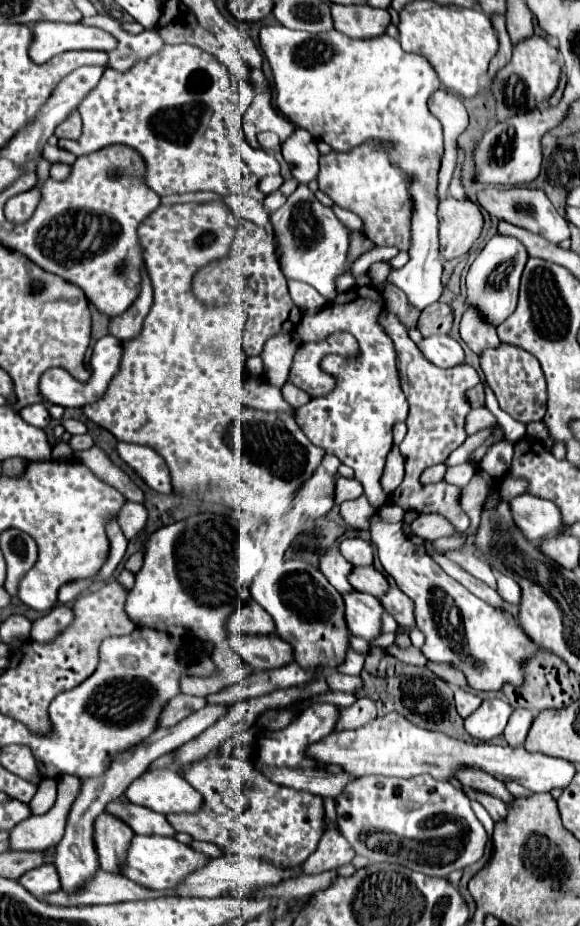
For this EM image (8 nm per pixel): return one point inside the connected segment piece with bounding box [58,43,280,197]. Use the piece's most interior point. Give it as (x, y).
(175, 108)

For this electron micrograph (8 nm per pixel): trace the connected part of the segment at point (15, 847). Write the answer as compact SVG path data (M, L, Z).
M60 777L54 806L44 815L34 815L16 825L10 835L8 851L44 851L54 847L65 832L70 807L80 791L80 779Z

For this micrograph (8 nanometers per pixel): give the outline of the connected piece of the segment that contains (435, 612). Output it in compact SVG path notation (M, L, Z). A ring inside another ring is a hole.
M378 513L372 515L370 525L370 541L376 545L376 555L384 567L384 571L396 581L396 585L414 601L414 617L418 629L424 633L426 641L422 645L422 653L428 661L434 663L452 663L456 669L460 669L468 681L468 687L476 691L502 691L504 685L520 687L524 685L524 661L532 659L538 653L538 647L526 637L518 621L502 611L496 609L476 595L472 595L464 585L460 585L456 579L446 575L442 567L426 555L424 541L416 539L406 523L386 523Z

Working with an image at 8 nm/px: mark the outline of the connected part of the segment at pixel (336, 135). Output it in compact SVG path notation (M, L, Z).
M268 25L260 31L260 47L274 73L276 105L288 117L288 121L312 133L316 141L328 143L334 151L348 151L362 143L376 141L376 147L388 147L388 159L392 165L402 169L410 181L408 191L412 197L412 245L408 249L410 261L388 275L388 285L396 285L408 297L408 303L422 311L424 307L436 303L442 295L442 259L438 255L438 171L440 159L444 155L442 125L428 111L428 97L440 89L440 81L432 65L414 53L402 51L398 39L380 35L374 39L354 39L340 31L330 29L328 33L304 33L292 31L282 25Z

